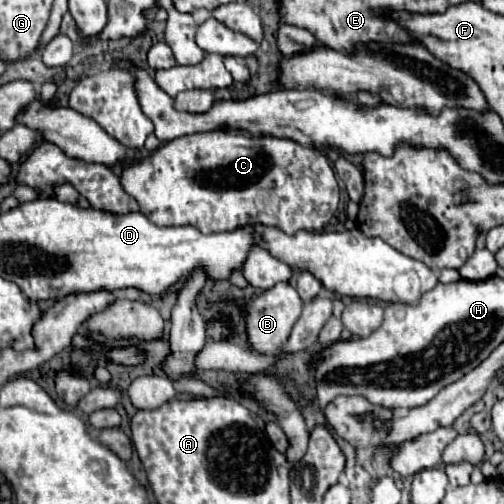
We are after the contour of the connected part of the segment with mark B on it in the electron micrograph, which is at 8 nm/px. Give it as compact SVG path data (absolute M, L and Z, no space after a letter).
M278 283L276 287L264 291L262 295L244 301L240 309L244 311L244 319L246 319L246 335L248 335L250 349L260 355L278 357L290 337L292 325L298 321L298 315L302 313L302 305L304 305L302 299L298 297L296 289L290 283Z

